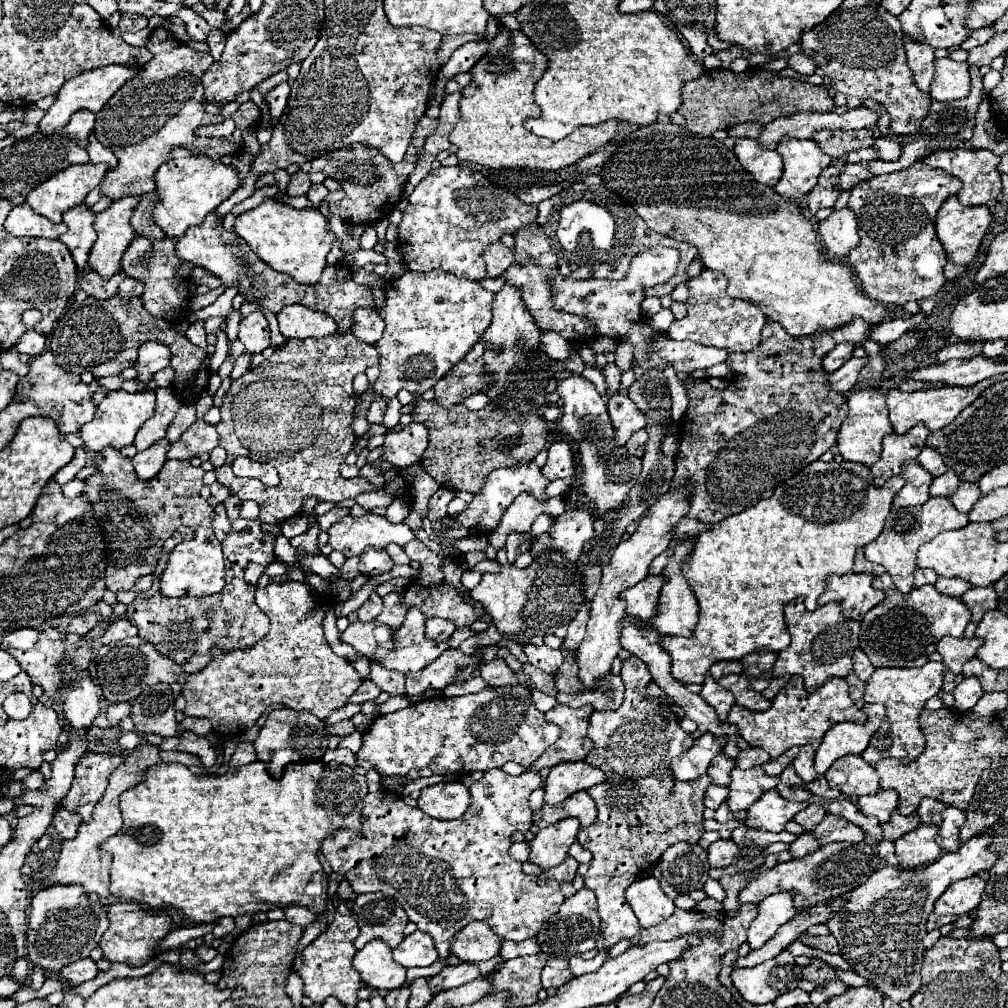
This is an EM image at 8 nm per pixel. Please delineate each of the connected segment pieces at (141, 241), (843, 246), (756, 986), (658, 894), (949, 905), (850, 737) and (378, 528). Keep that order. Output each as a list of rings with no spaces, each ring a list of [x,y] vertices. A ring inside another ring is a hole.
[[[137,236],[129,248],[123,254],[121,260],[121,272],[127,278],[135,278],[141,280],[145,284],[145,292],[141,296],[145,310],[151,316],[157,318],[165,318],[165,320],[179,320],[181,316],[177,314],[177,310],[187,304],[187,298],[183,298],[179,294],[179,286],[181,286],[181,276],[179,276],[179,266],[183,266],[183,260],[175,254],[175,238],[171,236],[163,236],[159,240],[155,238],[147,238],[147,236]],[[169,312],[173,312],[173,316],[169,316]]]
[[[835,210],[827,220],[819,224],[819,236],[823,254],[827,258],[845,258],[859,244],[857,220],[853,212]]]
[[[781,952],[759,966],[735,968],[731,978],[743,1000],[751,1004],[767,1004],[781,992],[797,988],[797,982],[801,980],[801,966],[795,964],[789,952]]]
[[[653,876],[633,882],[625,890],[625,898],[631,904],[641,928],[657,926],[675,910],[673,900],[667,898],[661,884]]]
[[[971,876],[959,882],[953,882],[949,886],[949,890],[935,902],[935,914],[943,916],[943,914],[969,914],[971,910],[975,910],[981,902],[981,896],[985,892],[985,880],[981,880],[979,876]]]
[[[865,704],[863,712],[869,714],[867,724],[841,722],[825,734],[821,746],[815,754],[815,770],[819,774],[825,774],[831,768],[831,764],[835,760],[839,760],[841,756],[861,754],[869,746],[869,740],[881,726],[887,710],[881,704]]]
[[[365,514],[365,516],[345,516],[329,528],[329,544],[339,550],[345,558],[359,556],[365,548],[385,548],[395,542],[405,546],[415,538],[407,524],[391,524],[385,516]]]

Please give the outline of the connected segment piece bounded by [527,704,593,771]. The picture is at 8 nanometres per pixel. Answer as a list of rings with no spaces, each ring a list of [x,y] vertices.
[[[555,704],[545,714],[545,718],[561,728],[561,736],[553,744],[553,748],[547,748],[547,752],[543,752],[541,758],[527,770],[549,770],[563,762],[585,760],[585,756],[593,750],[593,742],[591,738],[587,738],[587,726],[589,726],[591,714],[593,714],[591,704],[581,706],[581,708]]]

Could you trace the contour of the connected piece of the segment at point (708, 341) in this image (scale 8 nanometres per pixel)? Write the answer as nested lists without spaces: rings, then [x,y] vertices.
[[[703,270],[697,278],[687,282],[689,298],[687,298],[687,316],[675,320],[667,336],[671,340],[691,340],[701,346],[717,346],[729,352],[749,352],[759,346],[761,328],[765,326],[763,312],[739,298],[729,298],[725,294],[725,276],[715,270]]]

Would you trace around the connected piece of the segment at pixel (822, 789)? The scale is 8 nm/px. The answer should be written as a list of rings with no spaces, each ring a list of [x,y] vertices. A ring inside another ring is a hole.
[[[819,776],[819,778],[815,778],[813,782],[809,782],[807,786],[805,786],[811,794],[815,794],[815,796],[821,796],[821,798],[837,798],[841,792],[837,790],[837,794],[831,794],[831,788],[827,786],[827,780],[823,778],[823,776]]]

